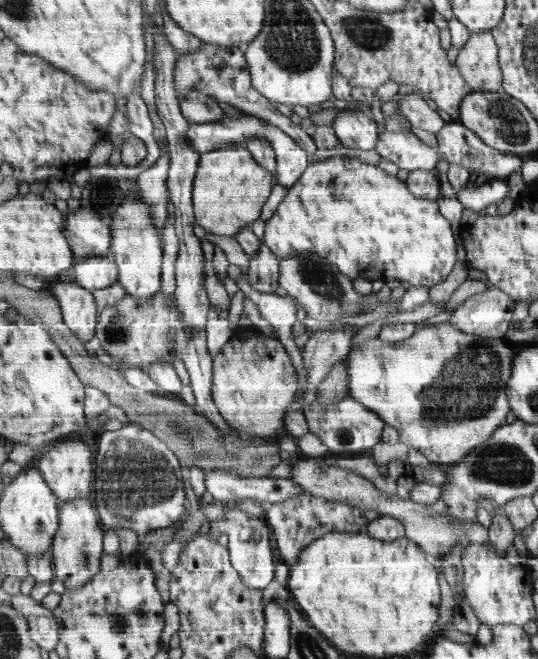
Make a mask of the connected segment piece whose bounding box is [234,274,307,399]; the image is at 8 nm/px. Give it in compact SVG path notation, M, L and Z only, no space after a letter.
M242 274L234 282L242 291L243 296L257 306L262 318L273 327L277 339L281 340L281 344L287 348L287 352L297 368L297 374L299 374L299 390L295 394L295 399L297 399L307 387L307 371L304 367L302 349L295 344L295 336L293 336L293 326L299 318L297 316L298 308L295 308L295 302L298 301L289 294L280 296L275 293L259 292L249 284L248 279Z

